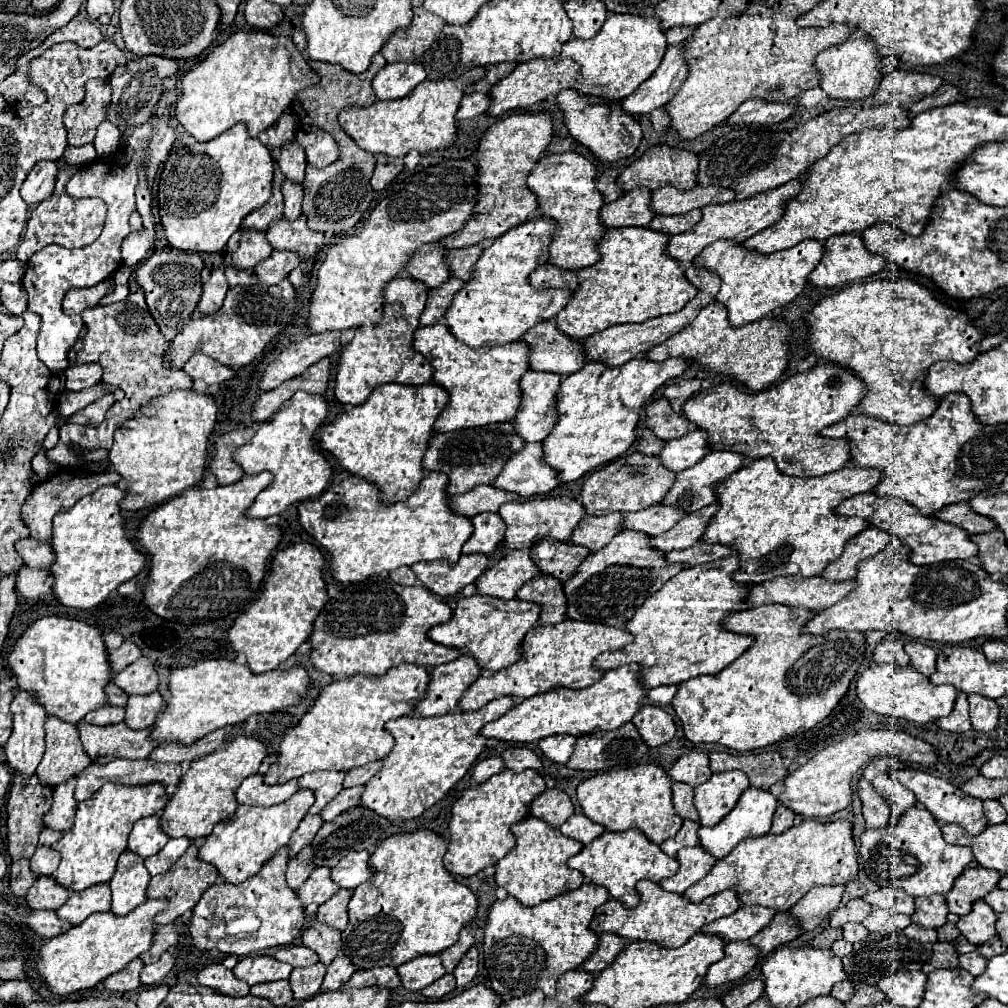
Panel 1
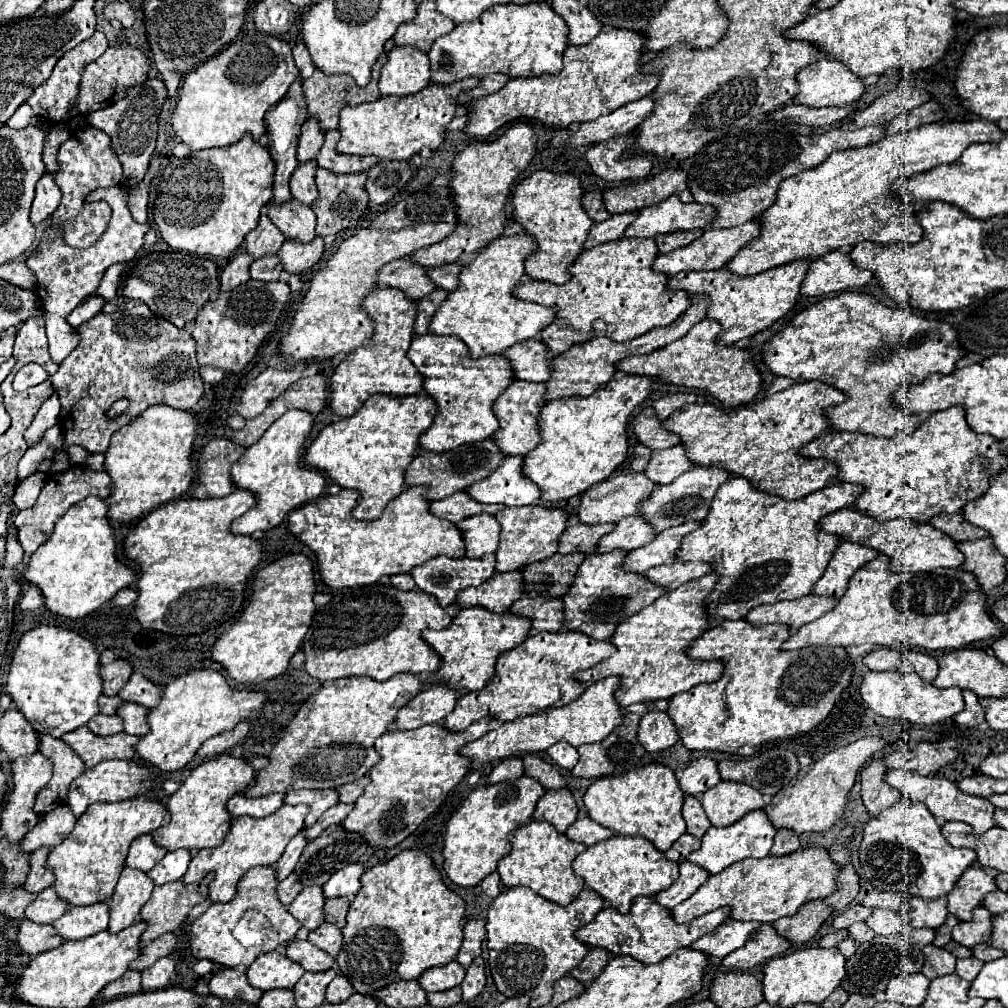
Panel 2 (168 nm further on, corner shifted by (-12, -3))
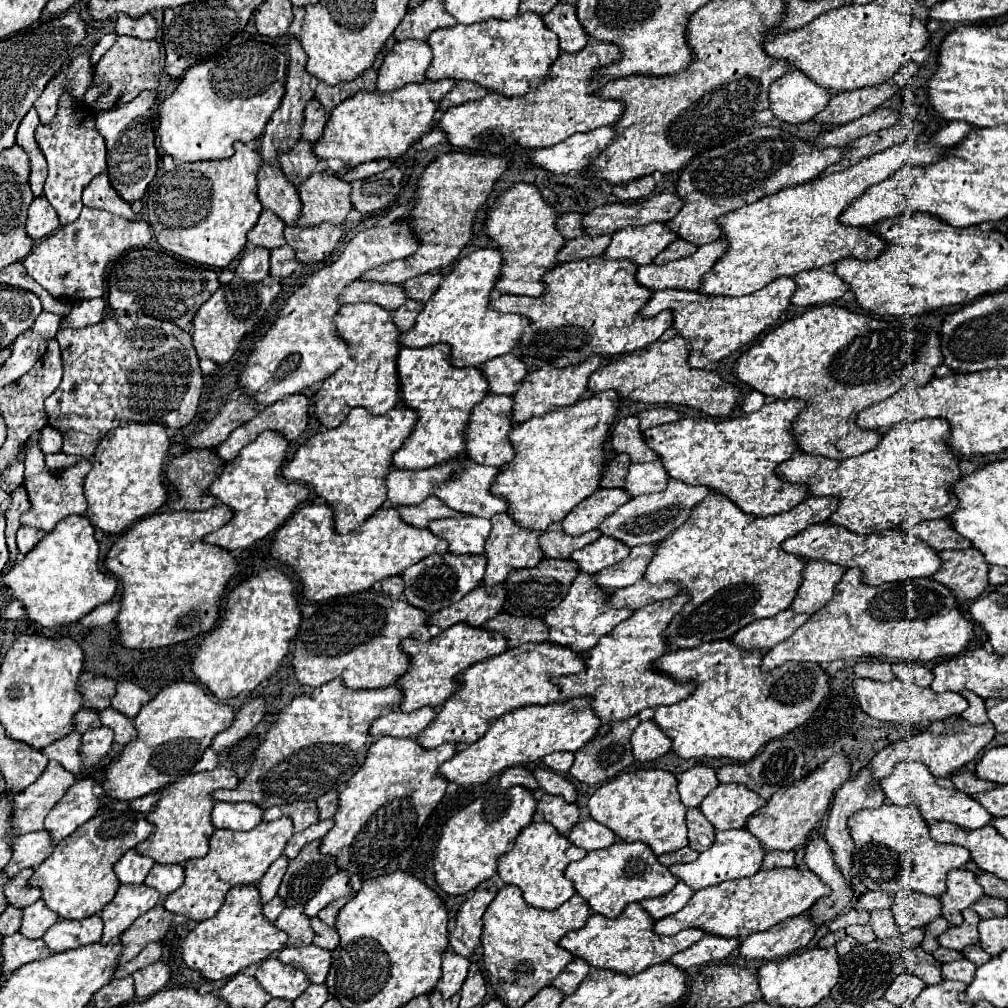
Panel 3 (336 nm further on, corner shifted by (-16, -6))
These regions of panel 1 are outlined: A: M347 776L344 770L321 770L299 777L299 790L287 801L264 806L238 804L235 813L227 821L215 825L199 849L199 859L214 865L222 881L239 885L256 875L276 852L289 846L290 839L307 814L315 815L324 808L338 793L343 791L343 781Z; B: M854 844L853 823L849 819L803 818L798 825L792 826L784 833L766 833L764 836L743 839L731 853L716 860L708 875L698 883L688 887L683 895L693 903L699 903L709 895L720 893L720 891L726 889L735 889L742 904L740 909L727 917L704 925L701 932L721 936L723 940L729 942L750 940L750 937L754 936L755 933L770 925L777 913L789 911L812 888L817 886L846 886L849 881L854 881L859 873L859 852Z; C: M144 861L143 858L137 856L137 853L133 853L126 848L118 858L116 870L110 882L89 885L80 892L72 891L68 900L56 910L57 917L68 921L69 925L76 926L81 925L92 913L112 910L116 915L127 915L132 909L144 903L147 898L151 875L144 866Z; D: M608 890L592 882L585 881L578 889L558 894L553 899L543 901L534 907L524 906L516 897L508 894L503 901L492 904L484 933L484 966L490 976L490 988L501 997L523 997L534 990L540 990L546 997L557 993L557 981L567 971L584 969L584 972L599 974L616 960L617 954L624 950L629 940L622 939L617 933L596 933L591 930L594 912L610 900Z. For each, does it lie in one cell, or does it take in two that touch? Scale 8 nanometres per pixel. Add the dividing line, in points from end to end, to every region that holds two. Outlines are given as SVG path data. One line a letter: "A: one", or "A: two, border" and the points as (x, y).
A: two, border (299, 789), (308, 788), (314, 795), (314, 800), (308, 810), (309, 813)
B: two, border (742, 905), (762, 904), (769, 908), (774, 908), (778, 912)
C: two, border (109, 882), (110, 896), (110, 909)
D: two, border (599, 934), (596, 950), (580, 965), (581, 967)

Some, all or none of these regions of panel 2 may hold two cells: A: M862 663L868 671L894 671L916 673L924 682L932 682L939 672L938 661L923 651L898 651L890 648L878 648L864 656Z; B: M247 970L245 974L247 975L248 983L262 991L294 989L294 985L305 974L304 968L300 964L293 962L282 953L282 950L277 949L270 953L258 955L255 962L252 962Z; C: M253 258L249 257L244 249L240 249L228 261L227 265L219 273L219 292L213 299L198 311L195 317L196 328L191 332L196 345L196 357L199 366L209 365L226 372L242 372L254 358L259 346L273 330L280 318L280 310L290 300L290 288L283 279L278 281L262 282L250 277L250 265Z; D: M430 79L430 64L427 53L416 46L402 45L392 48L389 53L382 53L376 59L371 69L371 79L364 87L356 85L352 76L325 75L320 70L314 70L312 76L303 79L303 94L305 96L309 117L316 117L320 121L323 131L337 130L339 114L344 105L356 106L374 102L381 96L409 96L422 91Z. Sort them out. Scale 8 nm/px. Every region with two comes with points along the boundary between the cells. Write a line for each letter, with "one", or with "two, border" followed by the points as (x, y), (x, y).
A: two, border (904, 652), (901, 658), (910, 664), (915, 672)
B: one
C: two, border (250, 279), (226, 291), (219, 291)
D: two, border (388, 53), (386, 61), (380, 68), (377, 81), (378, 91), (381, 95)

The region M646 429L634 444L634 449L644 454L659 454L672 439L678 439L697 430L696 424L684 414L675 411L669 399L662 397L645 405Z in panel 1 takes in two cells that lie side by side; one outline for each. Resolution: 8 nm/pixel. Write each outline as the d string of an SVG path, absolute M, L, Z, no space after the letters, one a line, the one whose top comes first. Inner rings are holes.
M665 397L645 405L643 416L646 427L667 442L697 430L696 424L692 424L684 414L675 411L669 399Z
M650 428L641 431L640 437L634 444L634 449L644 454L659 454L667 441L660 439Z

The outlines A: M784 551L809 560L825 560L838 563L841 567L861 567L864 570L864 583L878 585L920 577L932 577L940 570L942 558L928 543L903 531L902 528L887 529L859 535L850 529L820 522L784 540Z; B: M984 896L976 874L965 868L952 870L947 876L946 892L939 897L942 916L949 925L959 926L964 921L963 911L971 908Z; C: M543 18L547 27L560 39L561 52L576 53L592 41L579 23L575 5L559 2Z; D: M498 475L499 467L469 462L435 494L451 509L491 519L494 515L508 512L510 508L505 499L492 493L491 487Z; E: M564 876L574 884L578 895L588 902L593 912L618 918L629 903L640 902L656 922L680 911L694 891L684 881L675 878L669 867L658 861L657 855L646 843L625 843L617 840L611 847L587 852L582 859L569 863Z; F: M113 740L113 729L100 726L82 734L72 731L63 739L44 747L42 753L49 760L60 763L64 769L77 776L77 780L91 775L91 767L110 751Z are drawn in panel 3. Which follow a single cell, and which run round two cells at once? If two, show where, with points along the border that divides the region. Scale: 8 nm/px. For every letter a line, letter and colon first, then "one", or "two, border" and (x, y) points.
A: one
B: one
C: one
D: one
E: two, border (678, 880), (669, 891), (659, 896), (644, 898), (640, 902)
F: two, border (83, 734), (80, 747), (83, 756), (83, 769), (81, 773), (76, 775)

